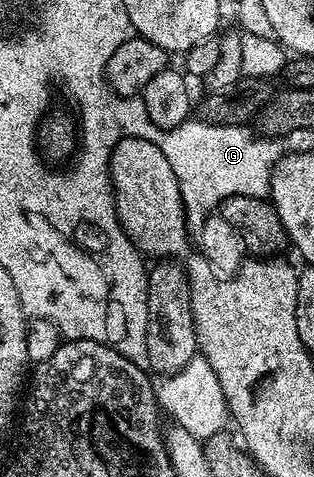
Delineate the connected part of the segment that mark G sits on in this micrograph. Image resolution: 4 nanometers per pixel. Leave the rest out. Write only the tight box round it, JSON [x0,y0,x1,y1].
[150,117,282,229]

